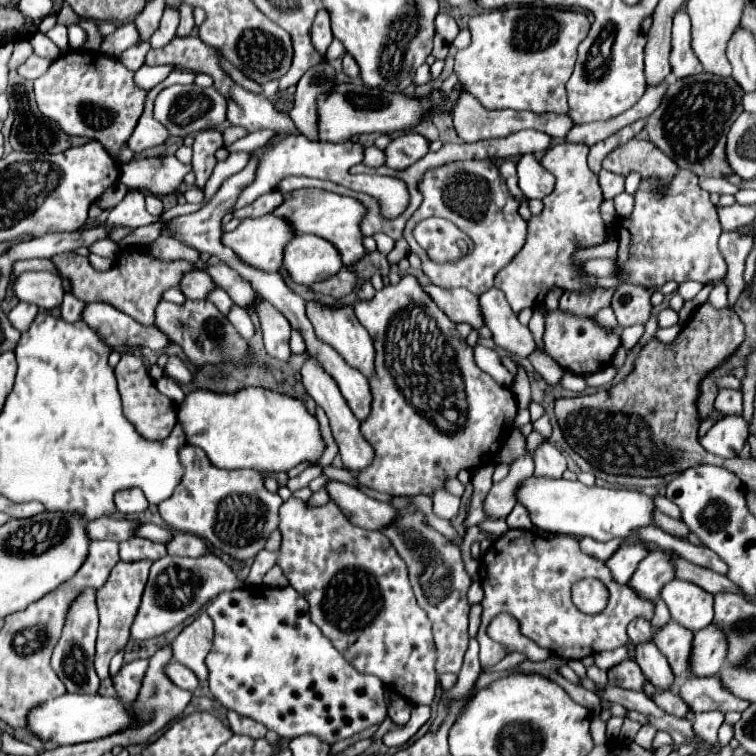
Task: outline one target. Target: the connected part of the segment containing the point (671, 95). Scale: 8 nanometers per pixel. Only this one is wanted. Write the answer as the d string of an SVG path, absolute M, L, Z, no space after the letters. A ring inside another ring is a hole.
M699 73L689 79L671 81L661 105L645 125L651 143L673 159L679 169L689 169L699 177L721 177L729 173L725 163L725 137L731 123L743 111L741 99L743 91L731 77Z

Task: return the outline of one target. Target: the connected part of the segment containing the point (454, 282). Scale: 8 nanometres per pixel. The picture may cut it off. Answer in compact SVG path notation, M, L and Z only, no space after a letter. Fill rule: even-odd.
M457 161L443 165L439 169L431 169L425 173L419 191L423 193L421 207L413 213L413 217L407 221L407 227L403 231L405 241L409 243L411 251L415 251L423 263L425 275L433 281L433 285L439 287L465 287L475 295L481 295L493 287L493 279L499 269L503 269L515 253L525 243L527 235L527 223L517 213L519 203L509 195L499 169L491 161ZM427 217L445 217L451 223L455 223L465 235L469 235L475 243L473 251L463 255L463 259L457 259L457 263L435 263L429 259L429 255L417 245L413 239L413 227L417 225L417 219Z

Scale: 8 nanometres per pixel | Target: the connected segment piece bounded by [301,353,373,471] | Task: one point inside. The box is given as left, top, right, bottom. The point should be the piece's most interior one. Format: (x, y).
(356, 453)

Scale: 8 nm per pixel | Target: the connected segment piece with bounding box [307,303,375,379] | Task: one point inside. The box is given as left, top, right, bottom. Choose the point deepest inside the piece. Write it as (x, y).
(338, 328)

